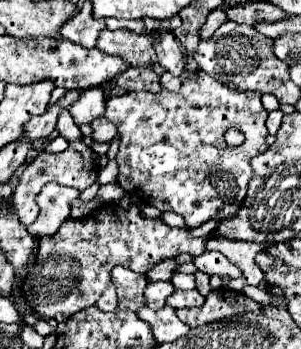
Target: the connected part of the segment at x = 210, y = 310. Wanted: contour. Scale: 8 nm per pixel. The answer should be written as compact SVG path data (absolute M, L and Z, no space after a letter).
M212 289L206 295L206 303L202 307L176 309L176 315L188 327L198 327L198 325L206 325L212 321L220 321L222 317L234 317L238 313L242 315L244 311L258 313L258 309L260 305L244 297L242 293L230 291L230 289Z

